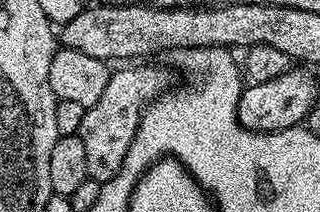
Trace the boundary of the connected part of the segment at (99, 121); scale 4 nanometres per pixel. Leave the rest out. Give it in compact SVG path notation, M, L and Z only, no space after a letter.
M123 65L123 67L118 71L118 69L112 70L111 72L111 80L109 81L109 85L105 85L104 92L101 93L101 98L97 100L92 107L86 108L83 112L83 116L81 117L81 125L78 129L78 134L81 137L81 142L85 145L85 165L87 166L87 178L95 179L100 185L107 182L107 180L113 178L118 171L121 169L121 165L125 161L125 153L129 153L129 145L133 141L133 137L137 133L137 129L139 128L139 122L141 121L141 117L143 116L143 112L148 103L152 102L160 94L161 86L159 87L159 75L154 71L151 67L137 67L141 65Z

